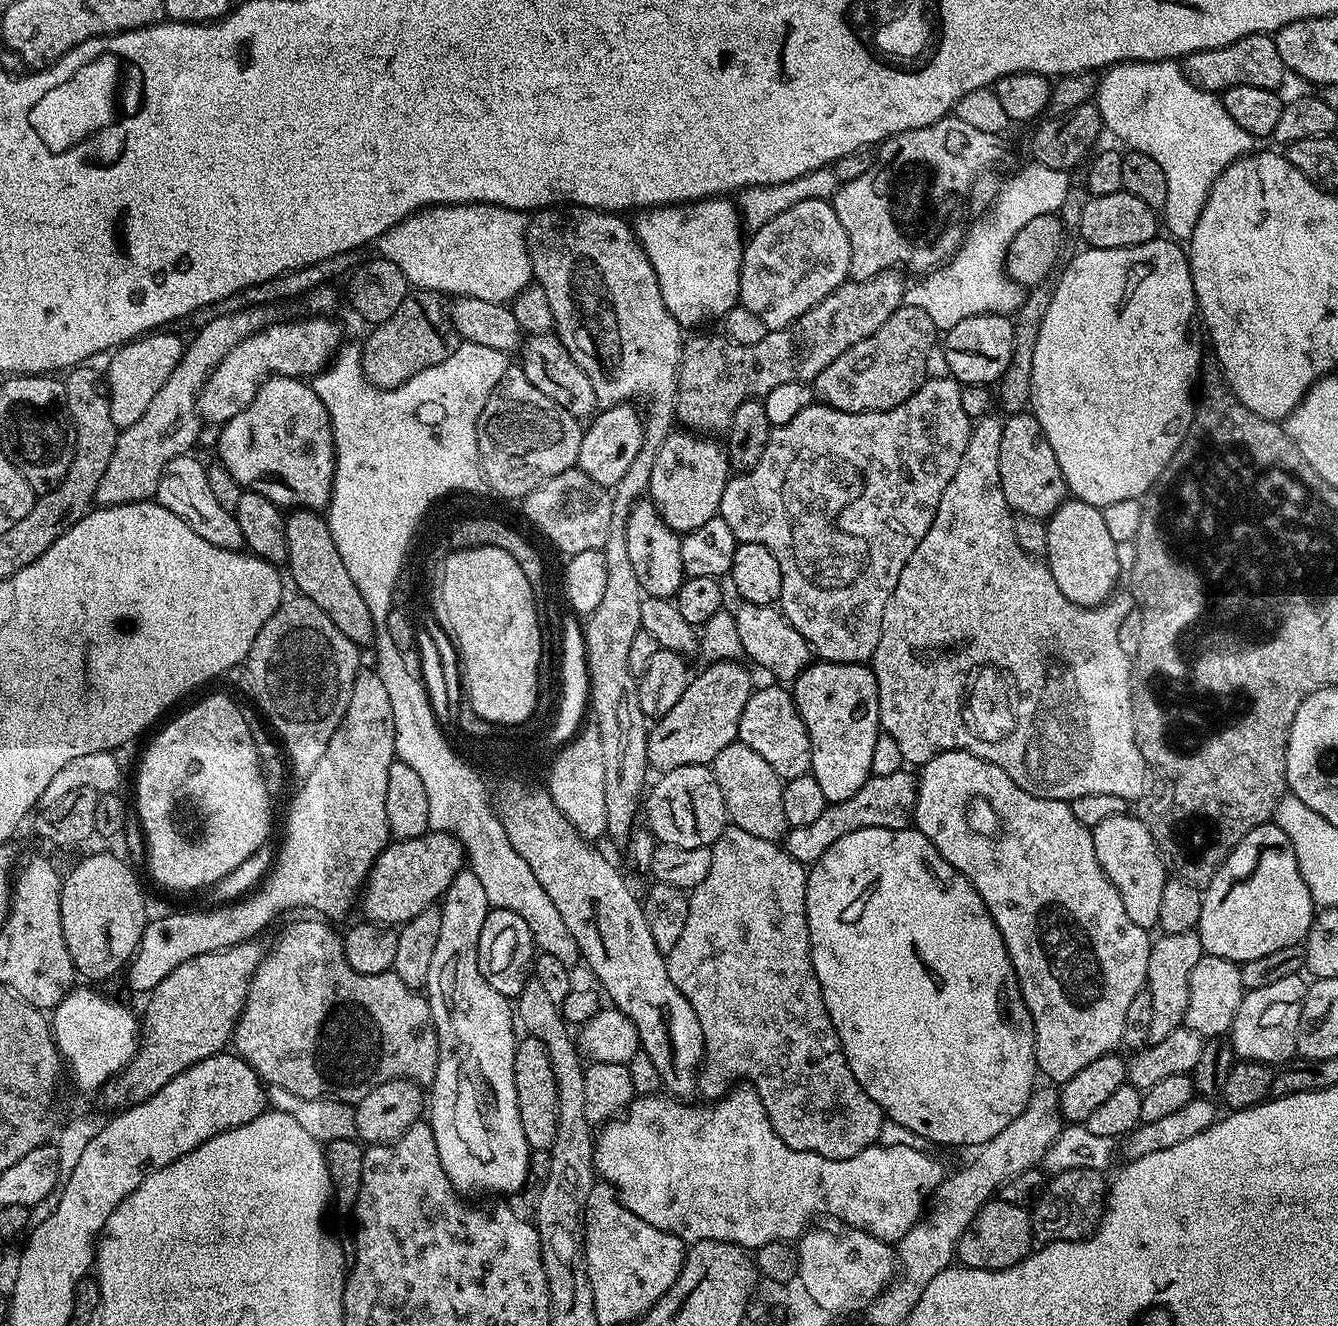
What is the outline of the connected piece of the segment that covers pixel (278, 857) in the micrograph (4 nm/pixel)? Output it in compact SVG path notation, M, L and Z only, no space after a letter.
M361 670L354 678L354 692L350 694L350 706L346 710L346 714L342 718L342 722L338 726L338 730L334 730L334 738L330 738L330 746L326 746L326 754L322 754L322 758L318 761L318 766L314 766L314 770L310 770L310 774L303 777L300 789L296 792L296 797L292 800L292 805L288 808L288 821L284 824L284 841L281 842L280 848L275 853L272 861L272 868L264 877L262 883L253 888L247 896L240 897L232 903L225 903L223 906L208 906L205 912L172 912L169 916L160 916L149 919L148 925L144 927L144 933L140 939L140 945L136 948L136 954L128 962L126 973L128 972L128 984L136 992L147 994L156 989L158 982L162 982L162 978L166 978L166 974L170 974L170 970L174 970L178 966L182 966L182 962L186 962L190 958L194 958L198 954L210 954L214 950L222 950L229 948L235 944L243 944L245 940L259 937L260 931L267 924L272 924L279 918L283 912L288 912L291 908L309 908L309 913L323 914L328 916L344 916L352 908L352 903L357 903L358 893L363 889L364 882L368 878L368 872L372 868L372 863L378 858L380 851L386 847L390 840L388 831L388 823L386 822L386 774L390 770L392 761L395 757L394 750L394 714L390 707L390 694L386 690L386 686L382 682L382 678L378 678L378 674L374 670Z

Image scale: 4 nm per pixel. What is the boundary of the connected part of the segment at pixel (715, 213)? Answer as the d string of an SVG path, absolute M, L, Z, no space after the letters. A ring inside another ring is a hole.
M709 198L707 200L697 200L690 204L666 204L654 208L646 208L635 213L634 231L636 237L640 240L642 250L646 254L646 258L650 258L650 266L654 266L654 274L658 278L658 290L662 290L662 302L666 302L666 310L670 310L670 314L674 314L674 318L681 326L688 324L704 324L707 320L715 318L723 318L732 308L737 307L740 298L740 267L742 266L742 258L744 257L744 245L746 236L742 231L742 221L739 207L735 203L731 204L728 198Z

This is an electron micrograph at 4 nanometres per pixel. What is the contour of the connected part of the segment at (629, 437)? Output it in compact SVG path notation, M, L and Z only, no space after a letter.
M632 402L609 404L591 417L592 425L584 428L584 437L582 446L578 450L576 467L590 474L590 478L594 478L594 482L598 482L603 488L615 489L616 484L622 482L626 470L630 470L634 458L638 458L638 450L642 448L644 441L645 417L641 409L639 412L636 408L639 407Z

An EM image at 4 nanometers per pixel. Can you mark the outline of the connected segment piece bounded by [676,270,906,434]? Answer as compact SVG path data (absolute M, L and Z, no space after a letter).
M896 270L879 272L869 280L849 279L839 284L837 288L818 306L806 310L802 318L798 318L785 328L773 328L768 331L762 342L754 342L754 346L742 346L729 340L723 334L717 336L696 336L692 341L683 345L680 353L680 364L676 367L676 419L685 429L697 434L727 433L730 422L734 418L734 410L747 400L758 400L774 386L782 386L782 382L815 382L818 374L838 358L850 346L862 342L862 338L870 338L894 310L898 310L906 300L906 283Z

